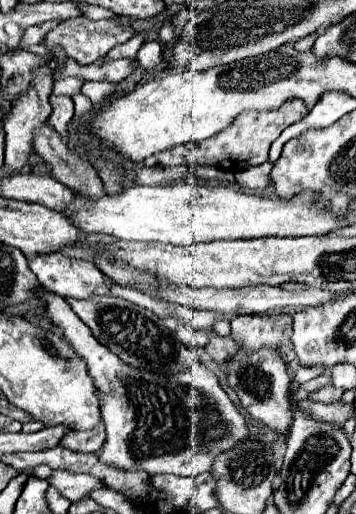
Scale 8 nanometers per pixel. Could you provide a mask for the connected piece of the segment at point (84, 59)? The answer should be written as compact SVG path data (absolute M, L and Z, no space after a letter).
M76 17L76 19L70 19L70 21L62 21L58 23L44 39L46 47L52 49L56 45L62 45L66 55L72 57L76 63L80 65L88 65L92 61L96 61L98 57L104 57L114 45L118 43L124 43L128 41L136 31L130 27L130 25L122 25L114 19L102 19L102 21L92 21L88 17Z

